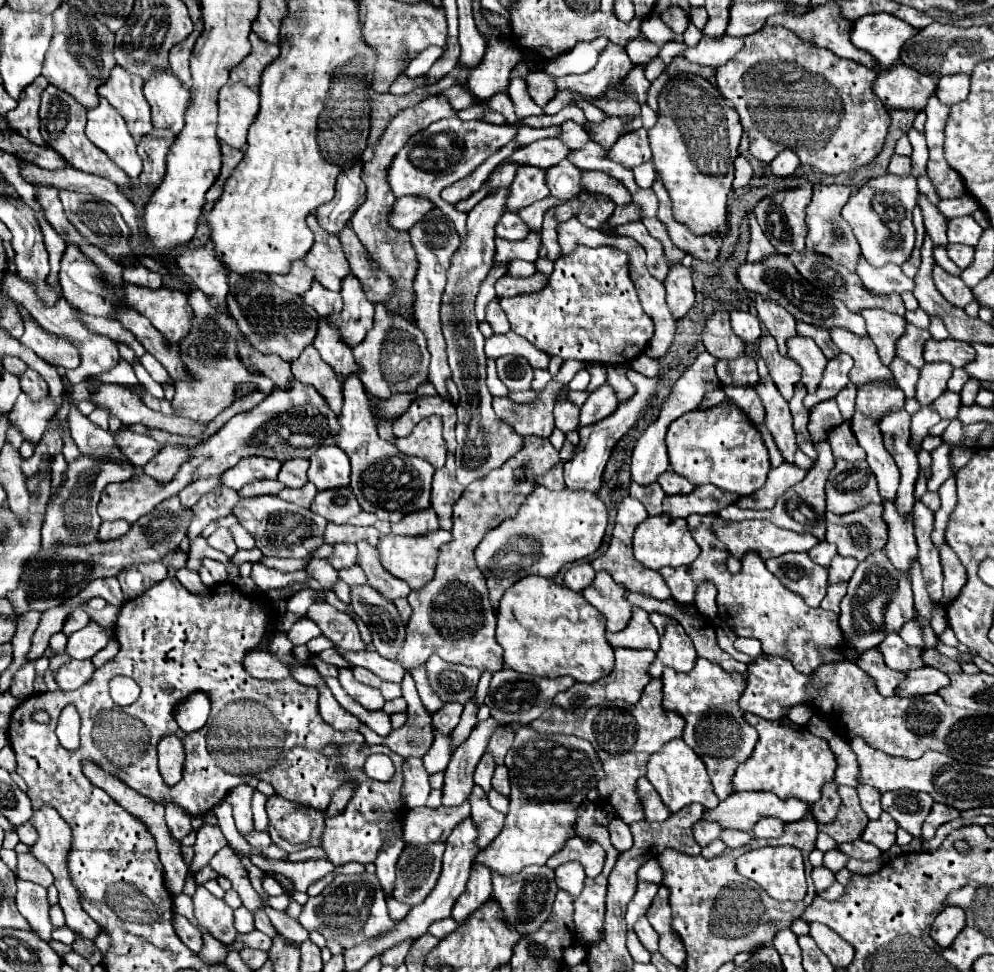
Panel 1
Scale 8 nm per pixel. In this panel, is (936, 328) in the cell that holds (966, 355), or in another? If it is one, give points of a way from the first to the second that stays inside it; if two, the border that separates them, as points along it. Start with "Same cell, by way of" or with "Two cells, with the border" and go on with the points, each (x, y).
Two cells, with the border (931, 338), (936, 339), (937, 341), (944, 341), (945, 339), (950, 338)

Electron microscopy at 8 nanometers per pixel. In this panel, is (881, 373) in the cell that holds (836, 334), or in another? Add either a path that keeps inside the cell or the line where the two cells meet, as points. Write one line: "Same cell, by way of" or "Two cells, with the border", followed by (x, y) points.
Same cell, by way of (860, 358)

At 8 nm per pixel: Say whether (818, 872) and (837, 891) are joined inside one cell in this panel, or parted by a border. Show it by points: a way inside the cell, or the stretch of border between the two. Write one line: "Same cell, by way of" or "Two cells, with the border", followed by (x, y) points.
Two cells, with the border (816, 891), (824, 891), (825, 889), (828, 889), (833, 883), (835, 883), (836, 880)

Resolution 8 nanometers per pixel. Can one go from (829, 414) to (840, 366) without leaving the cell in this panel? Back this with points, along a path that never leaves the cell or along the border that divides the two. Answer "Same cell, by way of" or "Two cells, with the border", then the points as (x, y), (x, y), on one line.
Two cells, with the border (810, 412), (813, 410), (813, 407), (816, 407), (819, 403), (835, 398)

